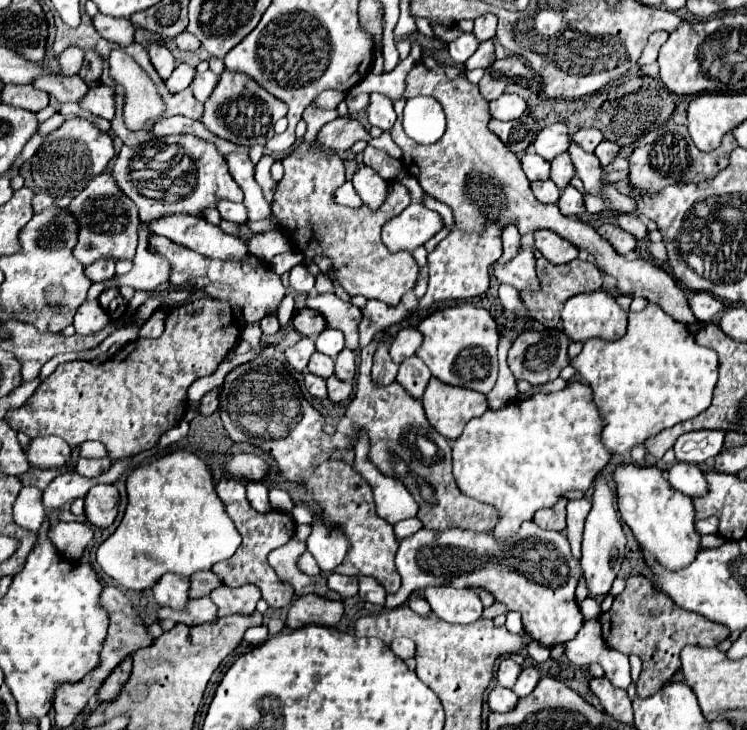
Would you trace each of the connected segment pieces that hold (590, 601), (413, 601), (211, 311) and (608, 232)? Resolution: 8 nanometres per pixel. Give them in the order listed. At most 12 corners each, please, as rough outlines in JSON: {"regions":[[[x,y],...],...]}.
{"regions":[[[592,597],[580,602],[584,620],[601,614],[600,604]],[[411,592],[407,604],[417,614],[429,614],[429,604],[417,594]],[[229,302],[59,364],[5,422],[111,460],[151,450],[239,342]],[[615,224],[599,228],[619,254],[635,250],[637,240]]]}

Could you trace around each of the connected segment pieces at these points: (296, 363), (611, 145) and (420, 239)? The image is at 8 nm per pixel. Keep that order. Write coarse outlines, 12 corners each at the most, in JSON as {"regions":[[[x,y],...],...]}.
{"regions":[[[301,338],[285,350],[285,358],[295,372],[303,372],[315,342]],[[607,140],[595,148],[603,168],[613,162],[619,152],[615,142]],[[411,202],[383,226],[389,252],[423,246],[443,228],[437,212]]]}

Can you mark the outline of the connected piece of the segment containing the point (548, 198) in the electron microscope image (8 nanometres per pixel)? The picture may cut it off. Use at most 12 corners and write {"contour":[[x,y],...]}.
{"contour":[[551,180],[531,182],[535,198],[557,204],[559,188]]}

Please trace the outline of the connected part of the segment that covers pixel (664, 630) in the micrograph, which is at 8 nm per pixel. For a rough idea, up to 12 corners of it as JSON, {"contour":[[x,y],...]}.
{"contour":[[627,578],[599,616],[607,646],[637,654],[637,696],[681,668],[687,644],[717,646],[727,626]]}

